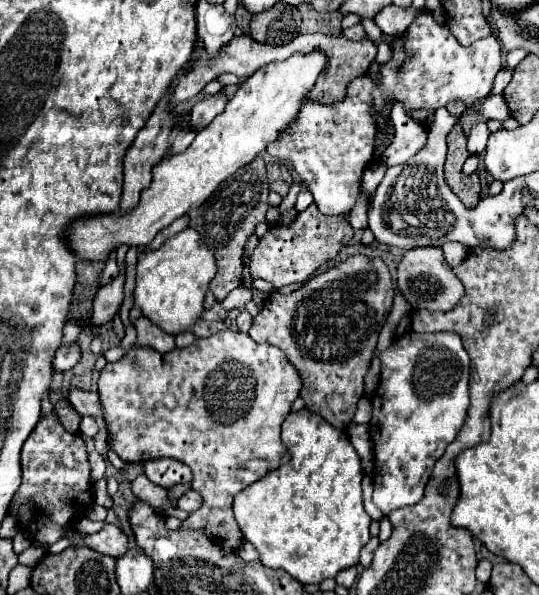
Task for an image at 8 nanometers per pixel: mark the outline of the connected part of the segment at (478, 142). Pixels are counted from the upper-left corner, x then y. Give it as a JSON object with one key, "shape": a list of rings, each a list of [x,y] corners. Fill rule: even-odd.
{"shape":[[[486,122],[474,124],[470,130],[470,136],[468,136],[468,152],[470,154],[482,154],[486,148],[488,136],[490,136],[490,130],[488,130]]]}

